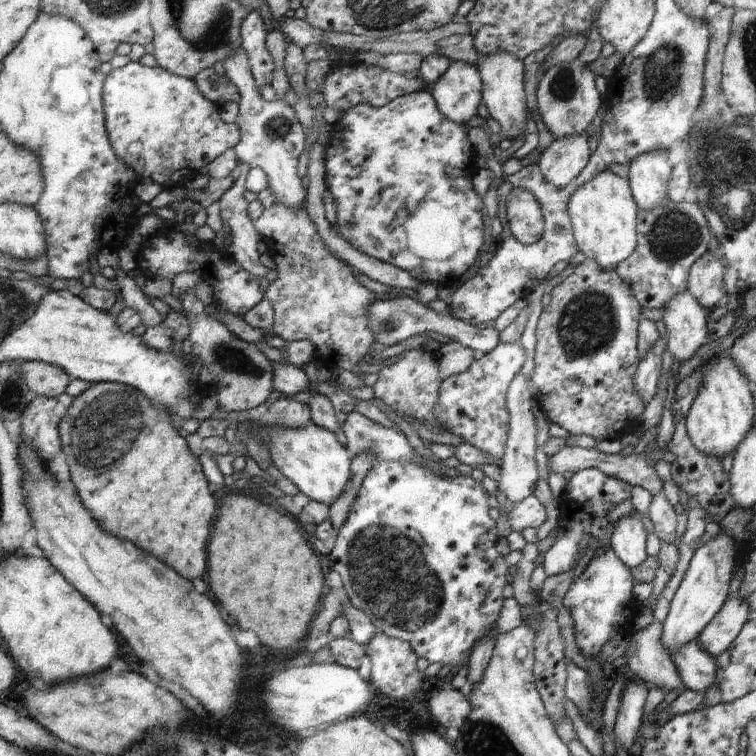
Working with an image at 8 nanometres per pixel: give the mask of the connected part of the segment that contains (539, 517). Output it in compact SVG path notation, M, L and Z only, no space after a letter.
M534 495L512 506L508 515L508 526L511 532L521 533L524 528L539 528L547 518L546 508Z

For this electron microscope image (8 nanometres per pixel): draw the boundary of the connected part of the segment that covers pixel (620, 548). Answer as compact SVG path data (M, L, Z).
M636 509L614 522L610 546L629 569L636 568L648 558L646 544L647 531Z

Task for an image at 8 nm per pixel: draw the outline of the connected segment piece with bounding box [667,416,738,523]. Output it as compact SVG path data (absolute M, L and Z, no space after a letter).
M678 416L675 422L675 432L667 443L668 452L672 452L676 459L671 464L670 474L675 484L688 496L696 498L696 502L713 516L714 522L720 523L728 512L738 508L730 491L728 473L723 470L722 459L714 458L712 454L700 452L687 436L685 416Z

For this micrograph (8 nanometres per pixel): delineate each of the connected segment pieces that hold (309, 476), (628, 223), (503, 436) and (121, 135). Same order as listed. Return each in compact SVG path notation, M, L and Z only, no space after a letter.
M264 420L254 421L260 438L270 448L275 465L286 474L301 492L311 500L333 505L352 480L352 458L354 454L344 446L332 430L312 422L304 428L270 428Z
M610 170L596 174L573 192L568 202L573 235L586 258L592 258L600 268L615 268L624 262L637 244L636 218L638 205L634 202L627 178Z
M501 341L489 353L475 360L468 370L447 378L443 382L440 402L436 406L436 416L444 430L458 434L468 444L494 458L496 466L502 464L507 437L510 435L511 415L507 409L507 393L524 362L526 350L520 341L514 344Z
M132 61L125 67L109 73L105 89L108 132L111 134L112 146L116 147L116 154L126 160L128 166L134 168L140 178L152 178L165 189L185 188L202 172L204 166L242 142L243 131L238 123L226 123L222 120L221 106L210 102L204 96L196 79L172 74L164 70L164 67L150 67L140 61Z

